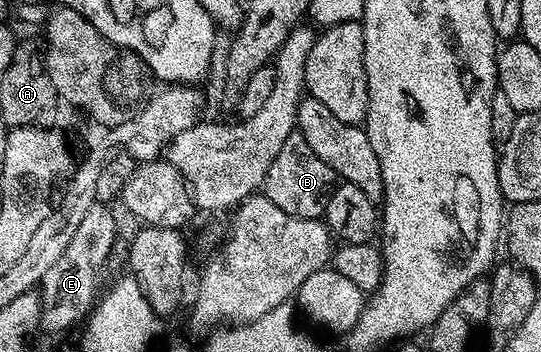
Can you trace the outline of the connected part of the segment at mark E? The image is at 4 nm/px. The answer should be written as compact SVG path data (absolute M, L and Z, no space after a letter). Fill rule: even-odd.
M96 202L91 206L91 210L80 220L80 225L76 227L75 234L60 259L44 274L39 285L39 292L43 297L39 325L42 333L65 332L77 323L78 327L97 302L102 291L101 275L105 272L105 263L117 244L117 220L109 208L112 207L105 202Z

